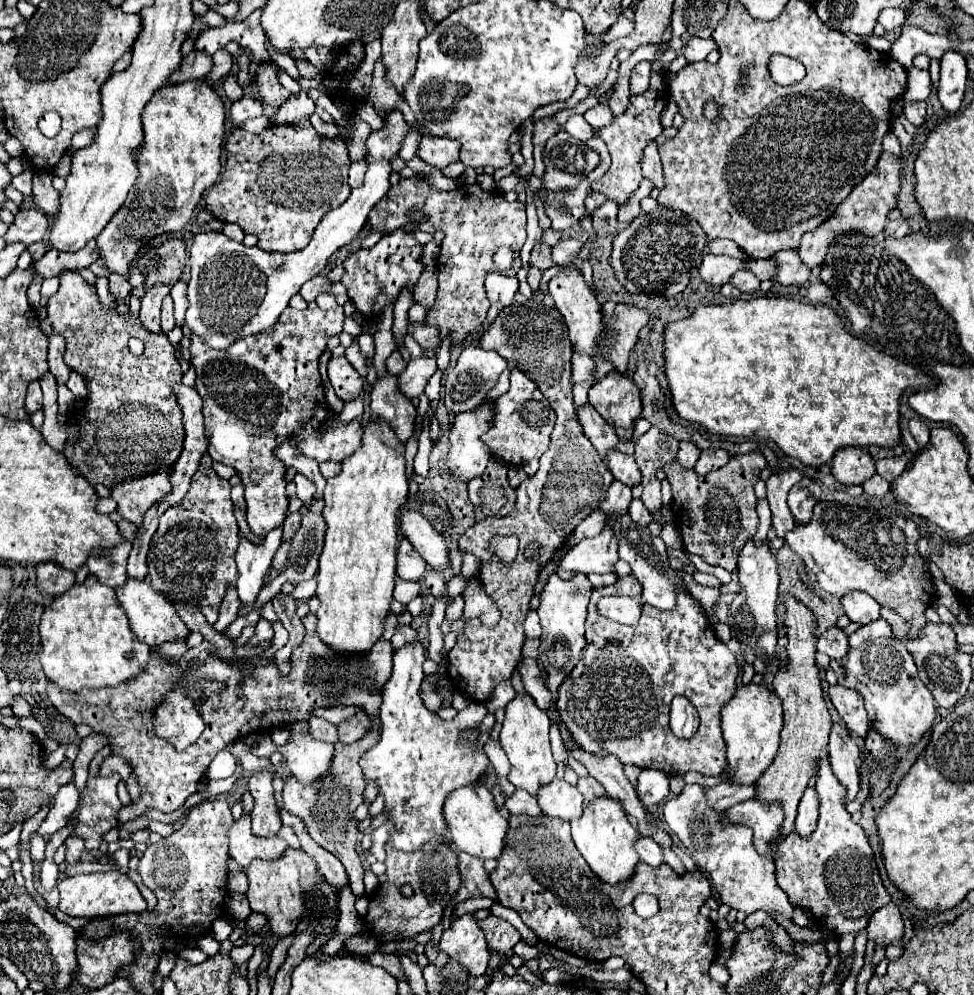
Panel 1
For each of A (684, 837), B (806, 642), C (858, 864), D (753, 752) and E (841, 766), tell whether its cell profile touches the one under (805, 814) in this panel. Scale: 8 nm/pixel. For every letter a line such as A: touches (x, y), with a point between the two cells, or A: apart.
A: apart
B: touches (796, 809)
C: touches (817, 819)
D: apart
E: apart

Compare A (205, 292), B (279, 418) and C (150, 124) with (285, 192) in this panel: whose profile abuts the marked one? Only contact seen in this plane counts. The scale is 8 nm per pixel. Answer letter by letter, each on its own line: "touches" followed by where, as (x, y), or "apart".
A: touches (311, 235)
B: apart
C: touches (220, 170)

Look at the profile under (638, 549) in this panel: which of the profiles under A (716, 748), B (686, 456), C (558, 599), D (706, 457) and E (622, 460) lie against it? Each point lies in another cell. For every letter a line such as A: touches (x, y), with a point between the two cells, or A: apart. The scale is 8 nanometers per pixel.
A: touches (665, 609)
B: apart
C: apart
D: apart
E: apart

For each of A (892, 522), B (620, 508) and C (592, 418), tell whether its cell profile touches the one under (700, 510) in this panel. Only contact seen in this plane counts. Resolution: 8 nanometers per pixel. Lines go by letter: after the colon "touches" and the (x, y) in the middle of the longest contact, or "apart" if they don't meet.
A: apart
B: apart
C: apart

